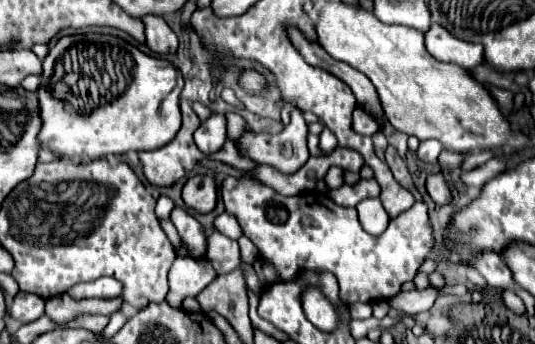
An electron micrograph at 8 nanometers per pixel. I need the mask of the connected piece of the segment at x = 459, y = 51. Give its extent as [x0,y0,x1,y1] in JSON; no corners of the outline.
[425,23,485,69]

